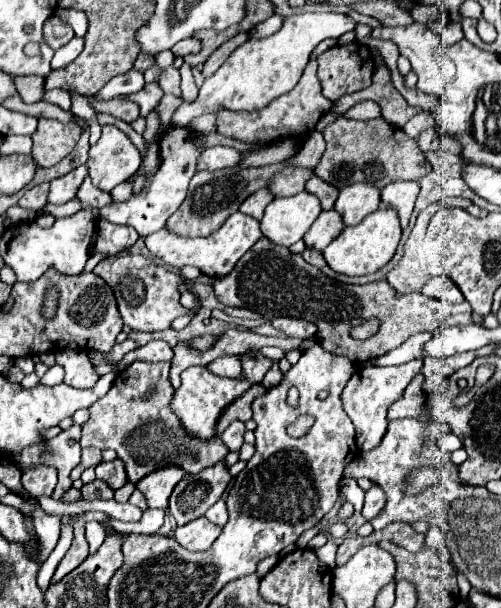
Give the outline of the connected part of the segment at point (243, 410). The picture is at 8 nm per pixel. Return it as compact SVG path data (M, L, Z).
M254 386L254 388L250 388L244 396L240 396L240 400L236 400L234 404L230 404L230 406L224 410L224 414L220 416L220 420L218 420L218 426L216 426L218 434L222 434L234 420L248 422L248 420L252 418L252 402L254 402L258 396L262 396L264 392L266 392L264 386Z

